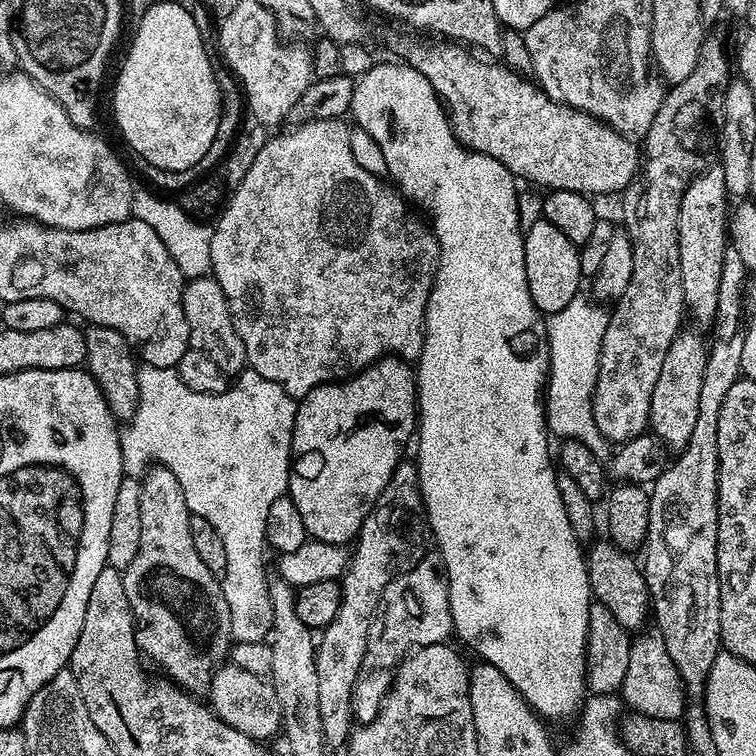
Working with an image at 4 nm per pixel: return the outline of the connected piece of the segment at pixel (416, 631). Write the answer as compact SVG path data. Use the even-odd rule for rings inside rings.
M432 552L414 568L390 581L370 624L367 635L364 667L359 672L351 694L353 717L362 724L374 719L391 689L392 671L412 652L426 645L447 641L453 633L452 611L449 606L448 572L439 553Z

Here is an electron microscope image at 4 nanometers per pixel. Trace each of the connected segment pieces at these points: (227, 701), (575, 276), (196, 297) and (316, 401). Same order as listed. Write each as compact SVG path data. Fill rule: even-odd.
M228 662L215 673L206 693L210 707L223 724L249 736L251 740L265 742L282 728L280 700L267 679Z
M538 218L525 231L524 257L526 258L527 285L530 286L531 297L542 314L556 314L579 295L580 280L584 275L581 270L580 254L577 245L567 238L562 230L558 230L550 221Z
M211 275L188 280L184 286L184 313L190 326L189 345L207 355L218 368L229 376L239 375L247 367L246 348L242 338L238 338L232 321L232 311L228 309L228 299L222 286Z
M383 356L376 360L369 368L362 369L354 376L347 377L339 382L320 384L314 390L310 390L304 396L299 397L296 405L296 417L294 418L294 434L292 435L292 467L288 474L287 495L291 496L294 506L298 506L298 514L302 514L302 522L306 526L309 537L312 540L320 540L322 543L348 546L355 541L360 534L360 528L364 525L364 519L372 513L372 508L378 502L382 490L390 482L394 470L402 463L400 456L404 447L413 439L418 428L418 389L416 387L416 372L409 361L401 360L398 356Z

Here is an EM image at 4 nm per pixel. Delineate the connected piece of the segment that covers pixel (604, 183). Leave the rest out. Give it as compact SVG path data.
M416 34L400 36L396 40L396 52L403 63L418 70L430 82L450 113L452 132L465 148L494 158L513 177L532 184L541 184L544 190L574 190L589 198L608 196L611 192L623 193L636 179L642 167L642 152L629 137L616 132L609 124L568 108L550 99L543 88L521 73L514 72L503 63L487 64L479 55L473 54L465 45L449 42L443 38L421 38Z

